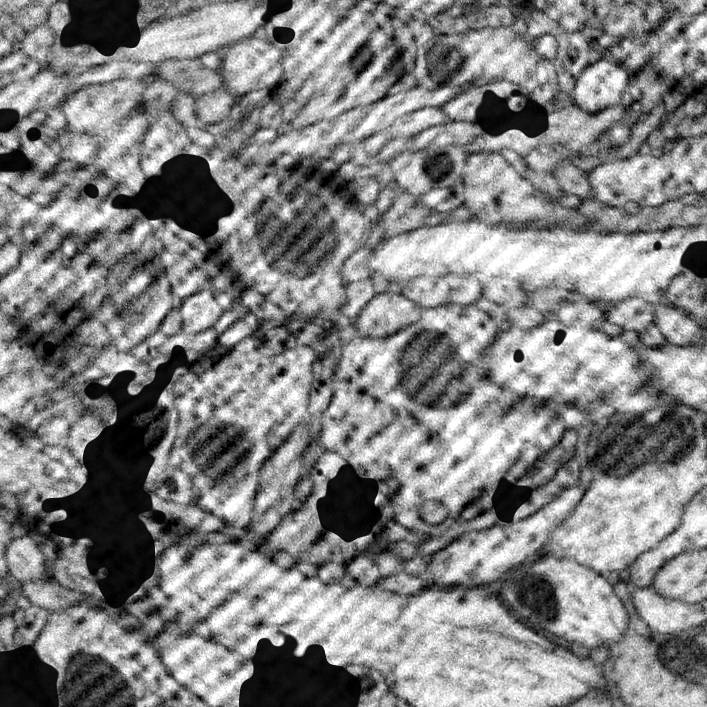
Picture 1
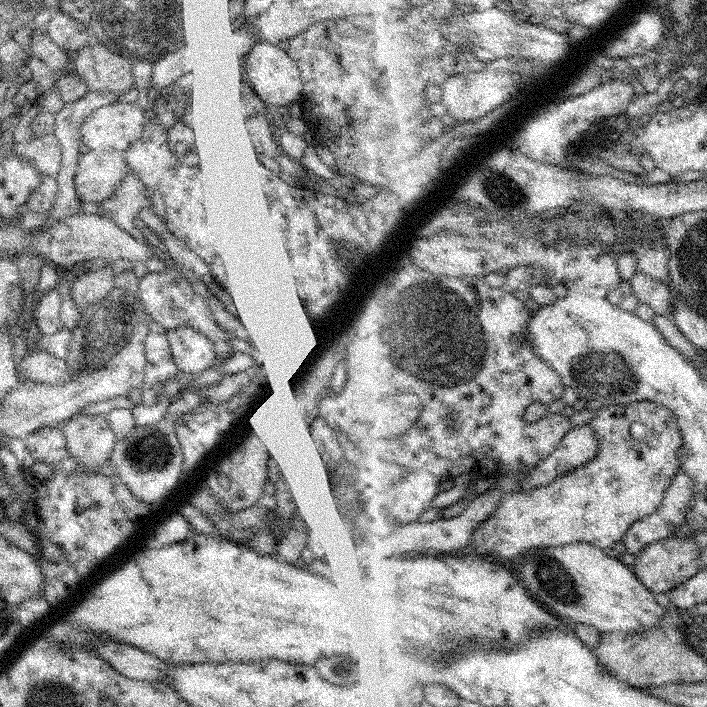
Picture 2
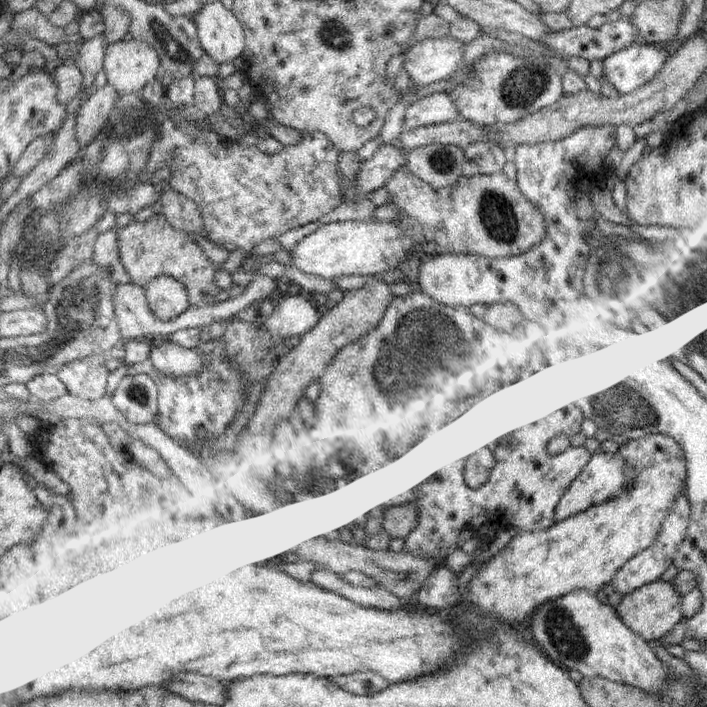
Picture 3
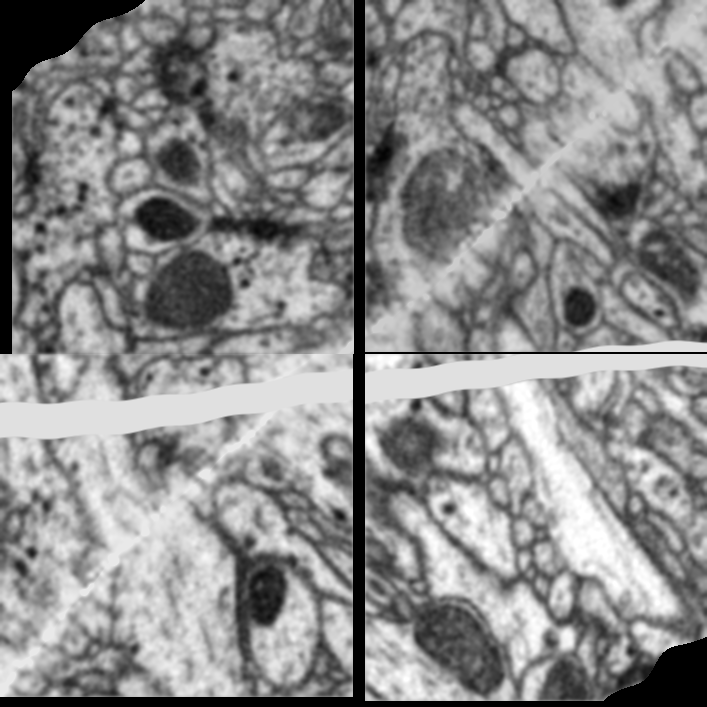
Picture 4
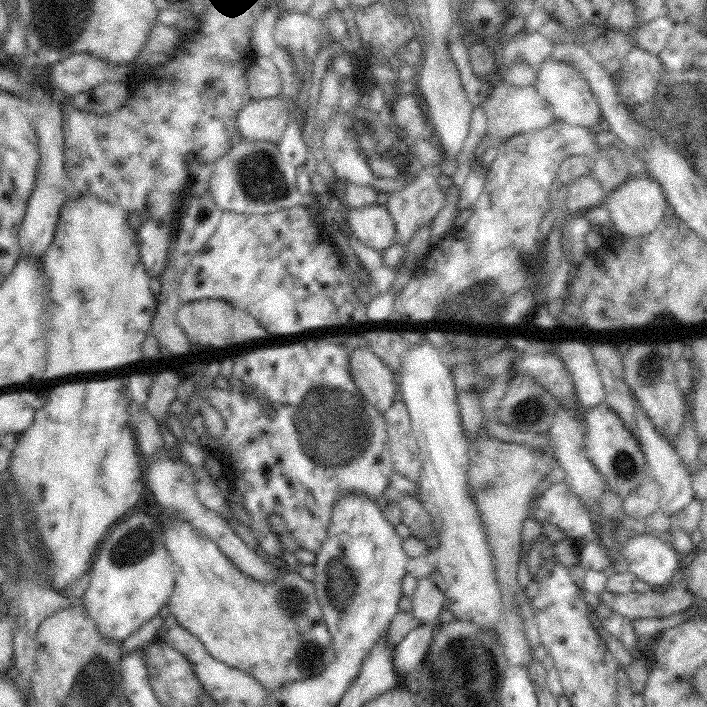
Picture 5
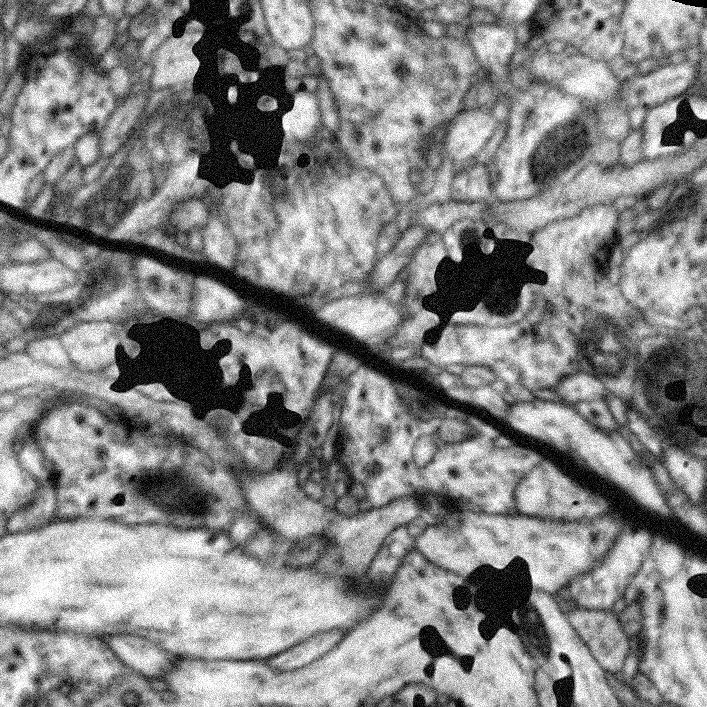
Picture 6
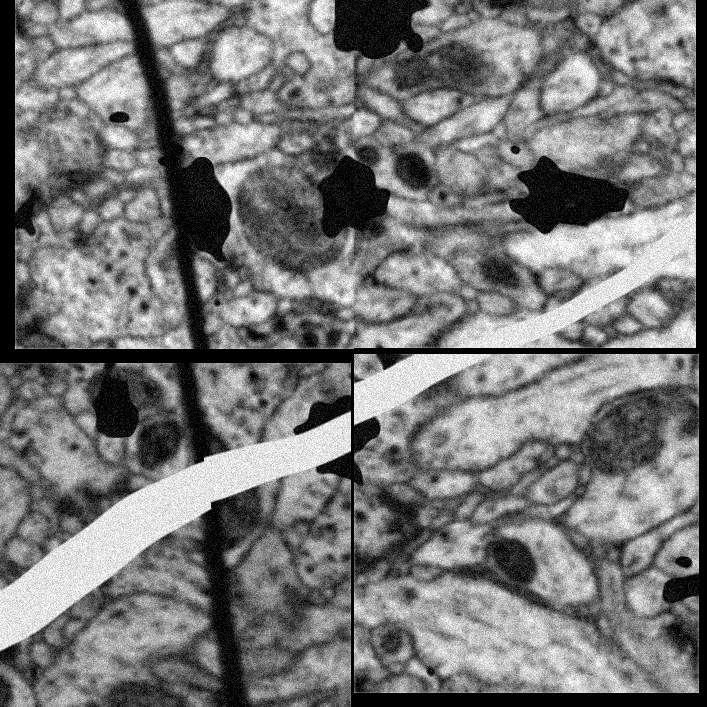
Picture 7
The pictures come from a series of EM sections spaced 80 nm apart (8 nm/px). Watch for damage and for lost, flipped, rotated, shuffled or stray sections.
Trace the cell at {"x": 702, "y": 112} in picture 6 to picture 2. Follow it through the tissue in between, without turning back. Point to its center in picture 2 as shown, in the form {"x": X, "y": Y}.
{"x": 635, "y": 34}

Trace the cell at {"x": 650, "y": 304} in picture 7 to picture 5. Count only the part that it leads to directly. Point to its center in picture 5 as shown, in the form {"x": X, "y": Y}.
{"x": 409, "y": 652}

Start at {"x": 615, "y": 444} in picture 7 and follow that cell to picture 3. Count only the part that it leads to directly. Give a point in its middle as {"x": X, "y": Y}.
{"x": 591, "y": 549}

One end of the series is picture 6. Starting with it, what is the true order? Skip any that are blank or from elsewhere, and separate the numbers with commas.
6, 3, 2, 5, 1, 4, 7

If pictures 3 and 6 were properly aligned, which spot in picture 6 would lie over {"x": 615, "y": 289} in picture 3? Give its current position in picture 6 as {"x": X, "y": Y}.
{"x": 608, "y": 362}

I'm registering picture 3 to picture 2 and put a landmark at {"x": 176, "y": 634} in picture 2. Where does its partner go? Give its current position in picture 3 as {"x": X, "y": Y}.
{"x": 215, "y": 650}

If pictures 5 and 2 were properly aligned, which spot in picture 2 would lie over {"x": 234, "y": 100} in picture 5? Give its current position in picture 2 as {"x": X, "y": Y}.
{"x": 66, "y": 481}

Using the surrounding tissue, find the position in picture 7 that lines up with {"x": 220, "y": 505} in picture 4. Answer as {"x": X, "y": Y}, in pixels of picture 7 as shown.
{"x": 437, "y": 558}

